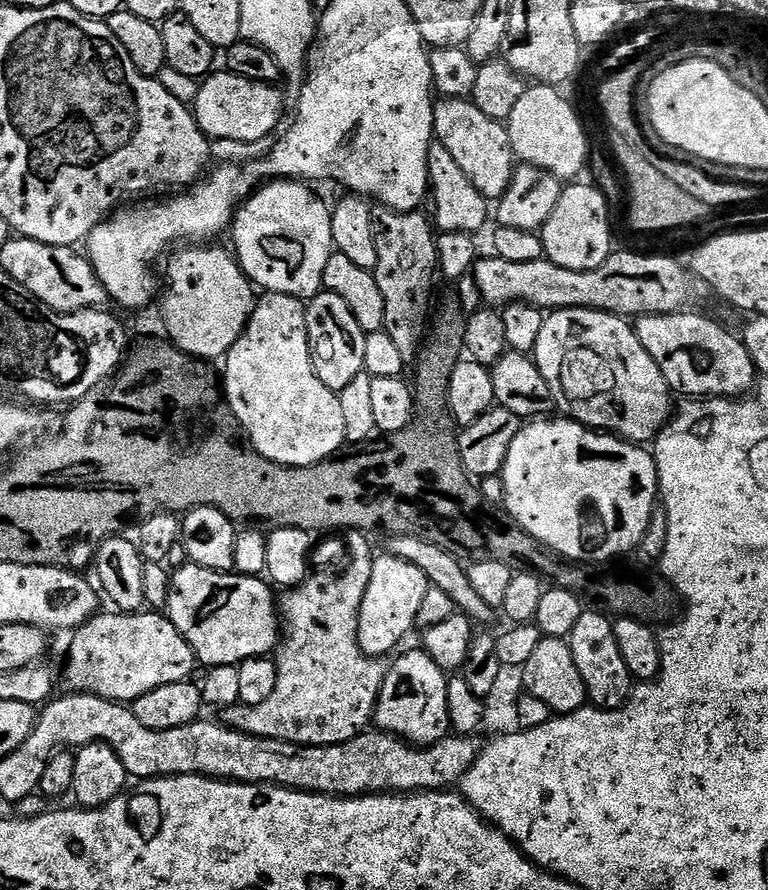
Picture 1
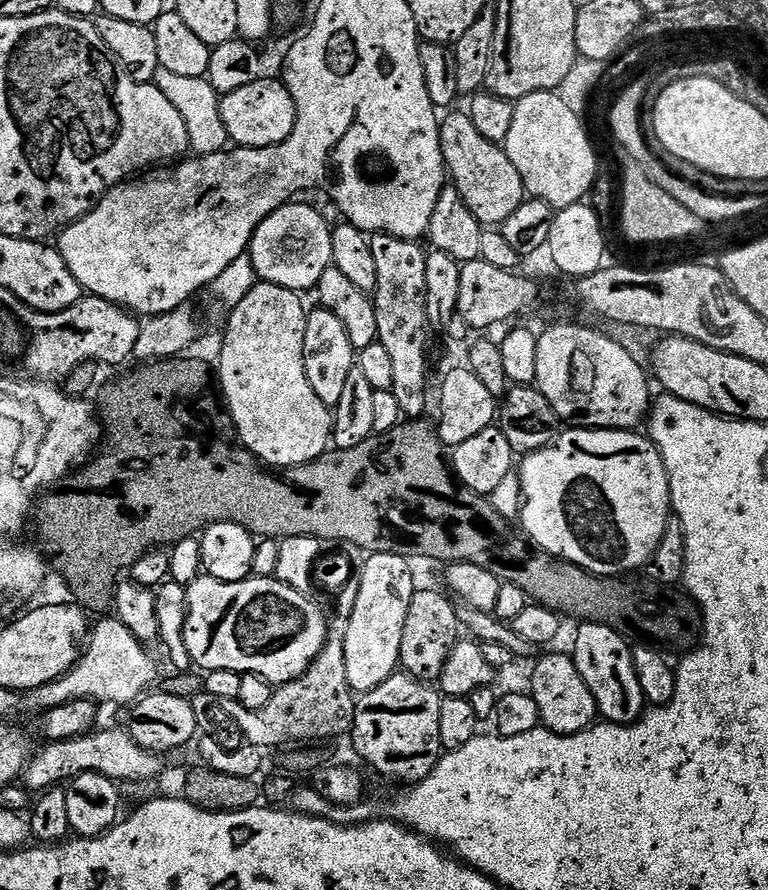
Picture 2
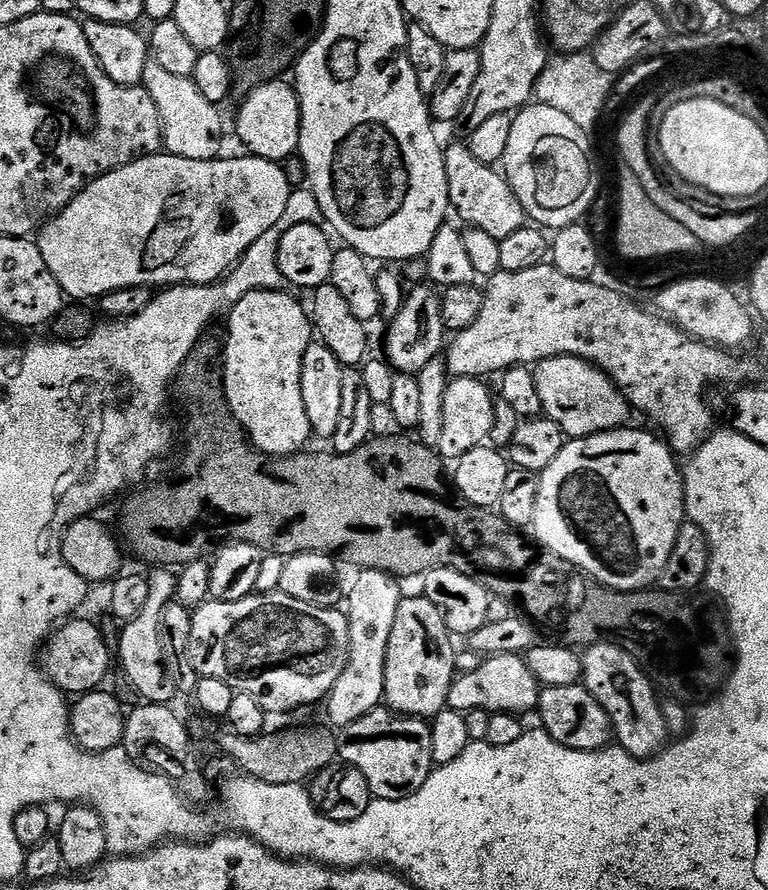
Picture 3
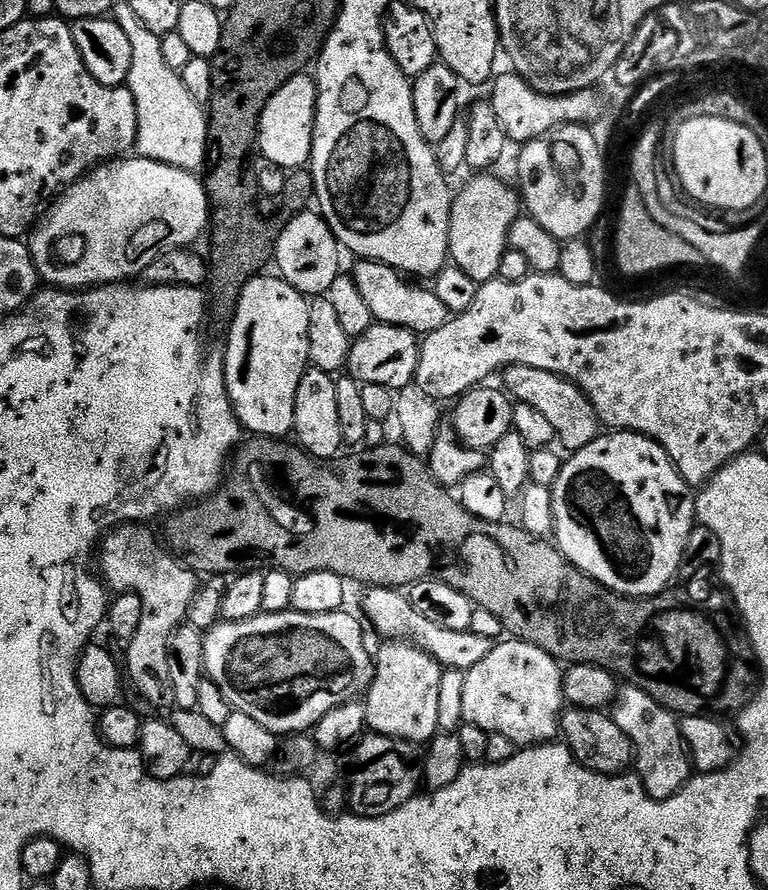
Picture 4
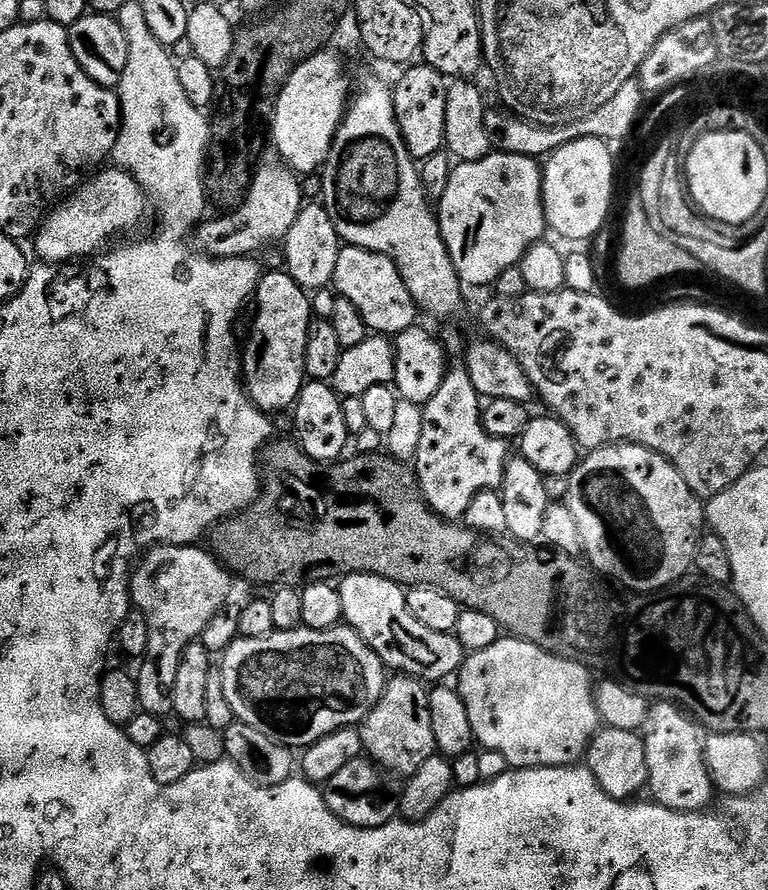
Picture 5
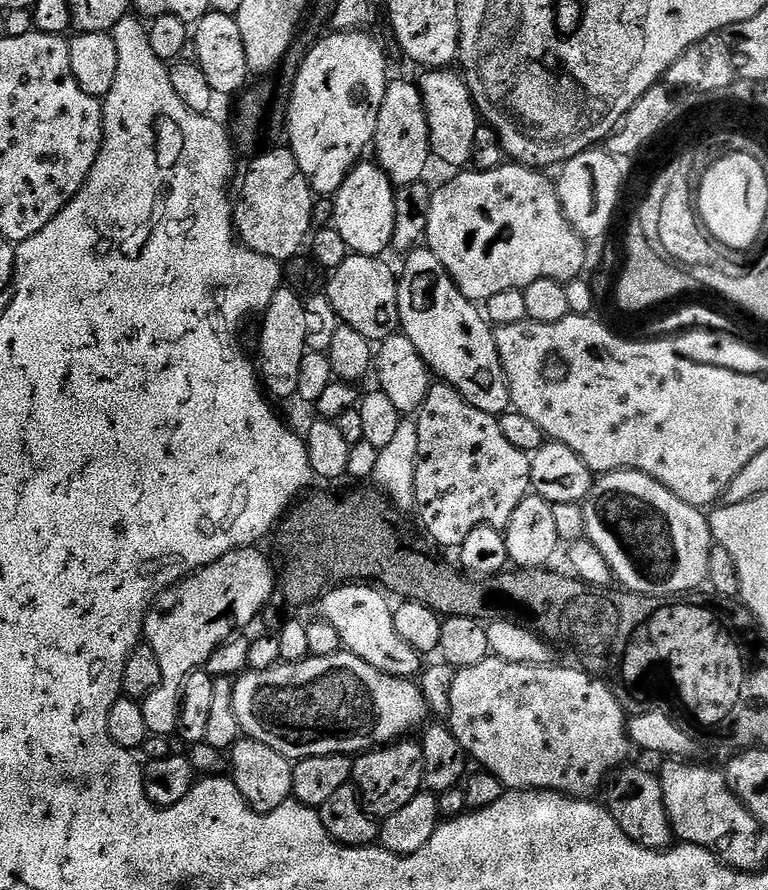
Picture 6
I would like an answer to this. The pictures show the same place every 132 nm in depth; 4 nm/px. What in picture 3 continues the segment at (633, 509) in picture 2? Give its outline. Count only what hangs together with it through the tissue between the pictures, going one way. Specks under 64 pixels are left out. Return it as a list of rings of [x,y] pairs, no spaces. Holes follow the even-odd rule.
[[[625,426],[614,432],[599,432],[593,436],[572,438],[564,443],[558,458],[554,458],[554,462],[550,462],[550,466],[546,466],[546,470],[539,473],[538,502],[531,522],[531,527],[536,528],[537,537],[535,536],[535,539],[538,541],[539,547],[554,553],[555,556],[566,562],[570,562],[591,579],[605,584],[607,588],[616,588],[619,592],[638,592],[651,589],[659,581],[662,570],[670,558],[670,550],[674,550],[678,530],[686,522],[682,468],[679,463],[676,465],[677,457],[671,447],[663,439],[660,440],[655,440],[648,432],[635,432],[632,426]]]

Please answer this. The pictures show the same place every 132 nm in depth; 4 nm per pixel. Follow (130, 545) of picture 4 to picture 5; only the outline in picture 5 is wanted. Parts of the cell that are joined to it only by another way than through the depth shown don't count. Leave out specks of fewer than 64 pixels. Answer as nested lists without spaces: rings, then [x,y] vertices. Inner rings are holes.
[[[153,546],[143,553],[130,576],[135,611],[146,618],[148,627],[148,654],[139,665],[140,676],[135,677],[136,699],[139,707],[151,716],[163,717],[164,712],[172,712],[172,694],[166,681],[175,678],[176,663],[184,649],[201,639],[211,620],[229,603],[228,591],[233,581],[228,569],[211,551],[202,549],[200,546]]]

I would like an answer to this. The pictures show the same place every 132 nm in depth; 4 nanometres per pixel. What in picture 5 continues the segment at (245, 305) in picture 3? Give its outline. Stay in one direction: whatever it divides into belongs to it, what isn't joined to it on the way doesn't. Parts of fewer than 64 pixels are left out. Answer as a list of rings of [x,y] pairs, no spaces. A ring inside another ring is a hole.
[[[265,271],[256,287],[256,321],[248,336],[242,360],[242,383],[248,399],[265,414],[284,412],[295,405],[298,394],[306,383],[304,355],[308,333],[314,323],[312,308],[308,305],[309,293],[294,282],[287,271]]]

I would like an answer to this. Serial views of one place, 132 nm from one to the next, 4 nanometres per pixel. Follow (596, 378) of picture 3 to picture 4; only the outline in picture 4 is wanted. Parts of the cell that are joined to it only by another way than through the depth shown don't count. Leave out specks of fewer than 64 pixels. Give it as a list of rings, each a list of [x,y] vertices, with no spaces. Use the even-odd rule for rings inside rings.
[[[514,364],[503,369],[503,387],[513,401],[532,406],[550,422],[556,431],[555,439],[564,443],[563,451],[571,454],[590,446],[596,437],[601,435],[600,417],[592,409],[592,403],[584,395],[582,389],[563,376],[555,376],[552,372],[538,370],[534,366]],[[508,387],[508,388],[507,388]]]

